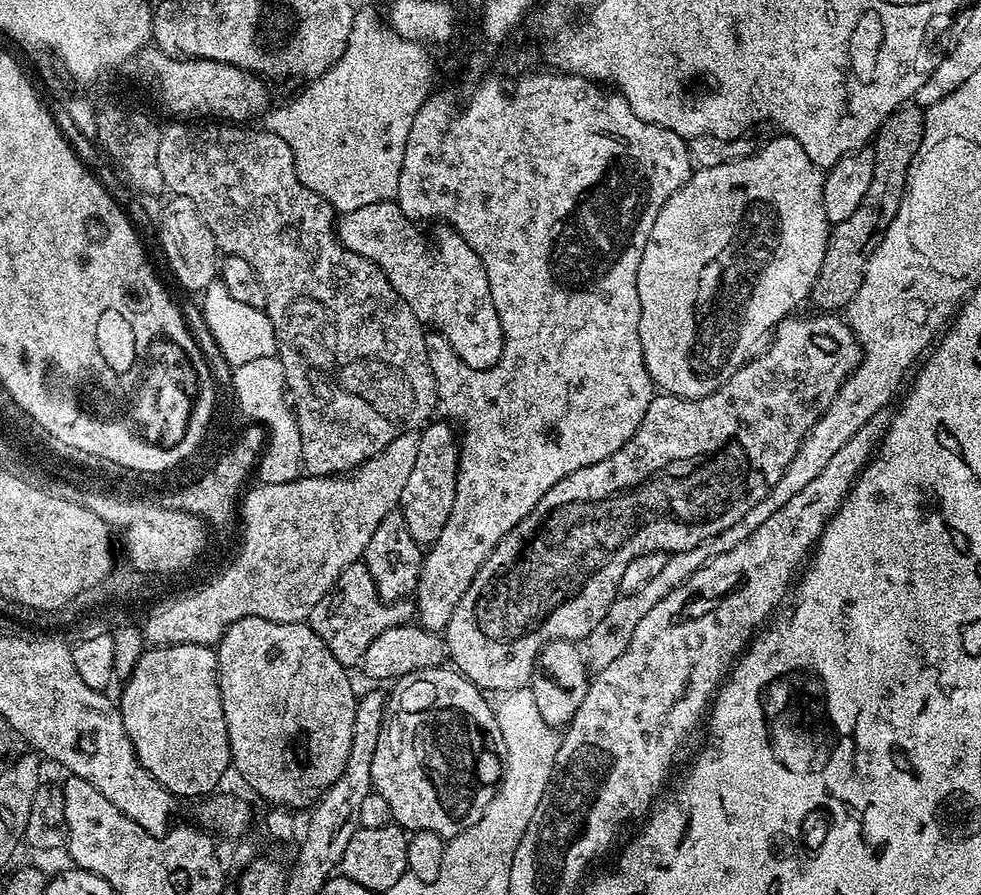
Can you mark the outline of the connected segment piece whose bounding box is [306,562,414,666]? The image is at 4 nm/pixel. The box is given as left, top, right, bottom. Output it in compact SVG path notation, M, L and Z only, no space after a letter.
M357 562L346 566L346 570L338 574L338 582L334 582L322 602L312 608L306 623L314 630L314 634L318 634L318 638L322 638L322 642L326 642L326 650L330 650L330 654L334 654L340 664L356 666L366 654L366 646L370 646L370 642L374 642L382 630L409 623L413 616L414 604L411 599L392 603L384 601L375 589L375 582L366 565Z

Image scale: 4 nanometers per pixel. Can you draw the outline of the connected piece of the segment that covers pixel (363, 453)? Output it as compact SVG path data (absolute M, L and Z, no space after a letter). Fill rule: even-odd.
M232 122L192 123L196 124L167 125L165 123L160 129L158 170L162 170L164 188L167 191L170 190L169 193L172 196L185 196L190 198L190 202L194 202L198 214L202 214L202 222L206 222L206 226L210 226L210 234L214 234L216 247L224 256L246 258L246 262L250 262L250 266L254 266L254 274L258 274L258 282L262 282L262 290L266 294L263 311L267 312L270 322L274 326L276 340L298 346L312 362L346 362L346 360L358 358L358 370L366 370L366 374L370 374L370 380L284 380L284 391L292 414L296 417L296 425L300 435L300 463L303 471L310 476L331 476L351 472L374 453L390 446L390 442L394 442L394 438L398 438L398 434L419 429L431 417L428 415L432 411L434 413L437 411L436 383L428 361L430 340L429 337L424 337L425 325L420 323L414 310L410 310L410 306L400 297L398 290L394 290L394 286L390 286L388 275L378 265L354 254L345 244L340 243L336 209L332 207L329 200L307 188L297 178L294 154L285 140L278 138L278 134L261 130L259 127L256 129L248 128L252 126L237 126Z

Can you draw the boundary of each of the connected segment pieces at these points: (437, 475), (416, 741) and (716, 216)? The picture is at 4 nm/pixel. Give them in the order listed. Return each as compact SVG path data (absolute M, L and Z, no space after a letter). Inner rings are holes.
M448 422L432 423L425 423L420 432L414 470L410 470L410 479L406 481L406 490L402 490L402 498L398 505L398 511L405 518L406 529L410 530L410 534L421 546L431 546L438 538L438 534L442 534L446 518L450 518L450 506L454 506L460 457L460 445L453 425Z
M452 666L414 670L410 674L400 677L391 685L391 688L392 693L389 691L386 696L382 734L378 734L378 746L374 750L374 767L370 769L373 789L378 794L382 794L382 798L386 798L393 821L409 833L433 832L439 836L451 838L470 830L470 826L474 826L474 822L478 822L478 818L482 818L482 814L490 806L504 774L504 757L502 755L504 743L495 707L491 703L488 705L489 697Z
M788 134L776 135L780 136L774 137L769 144L762 145L757 152L752 152L749 156L740 156L737 160L724 160L721 164L710 165L709 168L697 167L692 177L661 206L658 218L654 218L654 226L646 242L646 250L642 250L642 262L638 266L638 302L640 303L638 334L642 342L646 370L653 385L669 396L697 400L710 394L715 388L721 388L753 355L752 347L764 335L767 337L779 320L793 315L799 309L796 307L803 300L805 303L811 297L814 278L818 278L818 270L826 254L830 231L826 210L822 206L824 172L819 163L816 165L812 161L811 154L803 148L805 145L799 139L796 141L792 136L784 136Z

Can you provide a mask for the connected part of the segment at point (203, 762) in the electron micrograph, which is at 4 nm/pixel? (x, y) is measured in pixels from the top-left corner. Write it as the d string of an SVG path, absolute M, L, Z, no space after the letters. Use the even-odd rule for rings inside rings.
M162 644L159 646L149 647L142 654L142 658L138 658L138 662L134 666L134 670L130 674L128 680L123 681L124 688L118 695L118 707L124 725L126 726L126 734L130 738L130 742L134 746L134 750L138 754L138 762L142 762L142 766L146 770L150 770L150 774L154 778L158 778L160 785L166 791L172 793L178 798L183 796L196 796L195 798L203 798L209 794L215 793L216 788L220 784L220 779L224 776L224 771L229 771L230 761L232 759L232 751L228 745L228 731L226 730L226 718L222 714L222 702L220 701L220 678L216 666L216 653L207 644Z

